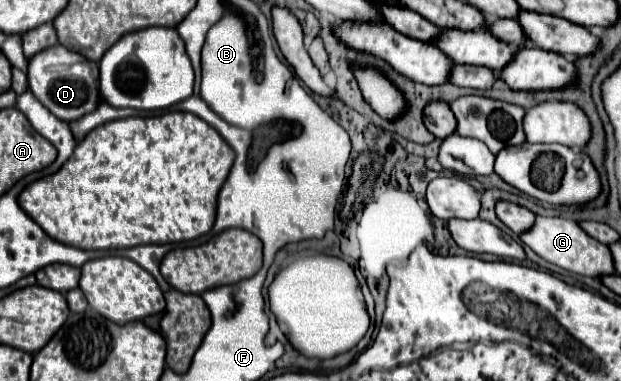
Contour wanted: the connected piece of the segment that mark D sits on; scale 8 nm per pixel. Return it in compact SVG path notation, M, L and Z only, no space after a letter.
M62 45L50 47L30 59L28 65L28 85L36 99L58 119L76 121L86 113L92 113L100 105L98 91L98 63L82 57L76 51L70 51Z

